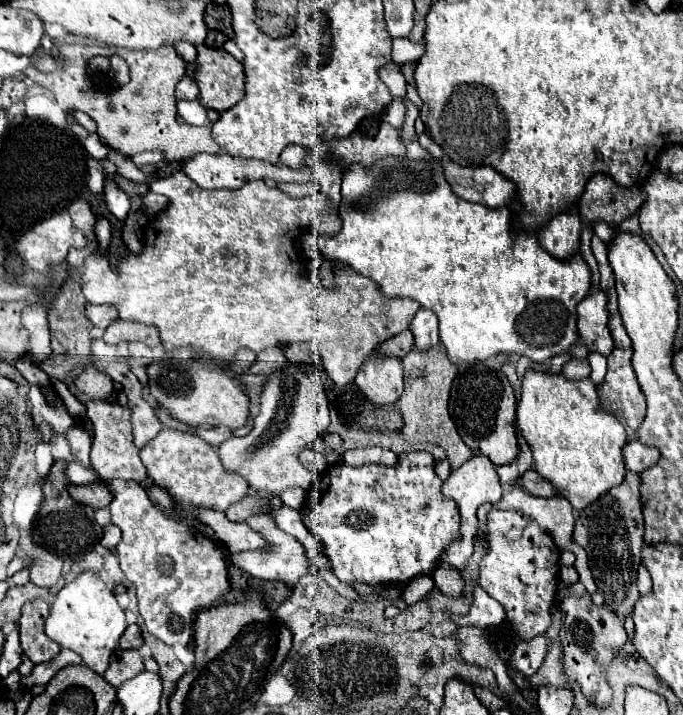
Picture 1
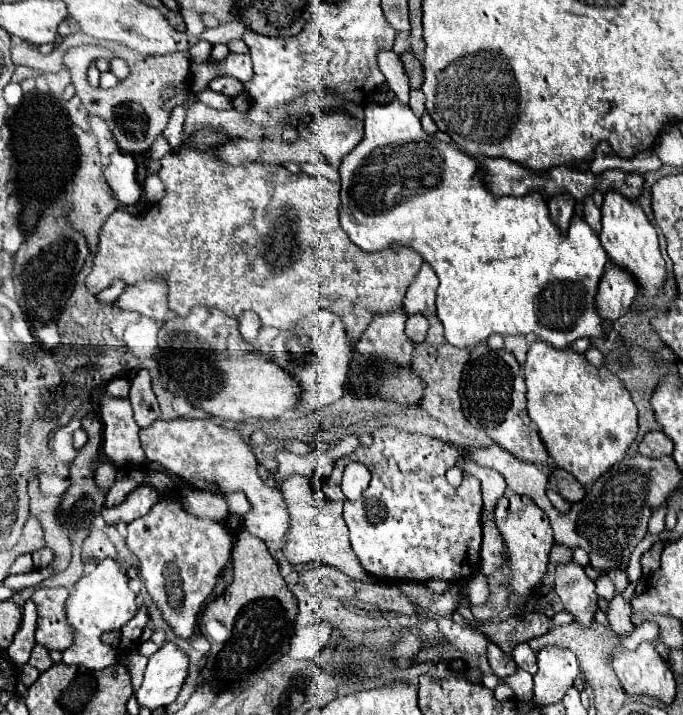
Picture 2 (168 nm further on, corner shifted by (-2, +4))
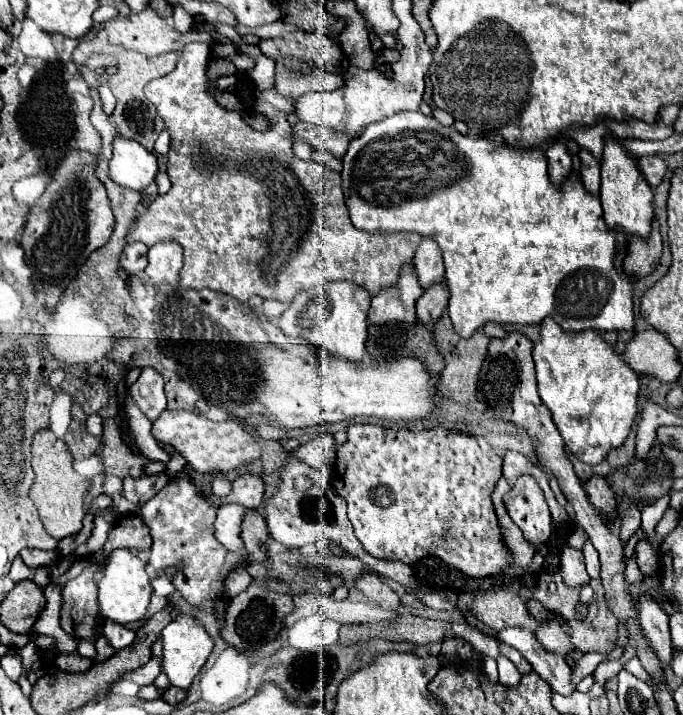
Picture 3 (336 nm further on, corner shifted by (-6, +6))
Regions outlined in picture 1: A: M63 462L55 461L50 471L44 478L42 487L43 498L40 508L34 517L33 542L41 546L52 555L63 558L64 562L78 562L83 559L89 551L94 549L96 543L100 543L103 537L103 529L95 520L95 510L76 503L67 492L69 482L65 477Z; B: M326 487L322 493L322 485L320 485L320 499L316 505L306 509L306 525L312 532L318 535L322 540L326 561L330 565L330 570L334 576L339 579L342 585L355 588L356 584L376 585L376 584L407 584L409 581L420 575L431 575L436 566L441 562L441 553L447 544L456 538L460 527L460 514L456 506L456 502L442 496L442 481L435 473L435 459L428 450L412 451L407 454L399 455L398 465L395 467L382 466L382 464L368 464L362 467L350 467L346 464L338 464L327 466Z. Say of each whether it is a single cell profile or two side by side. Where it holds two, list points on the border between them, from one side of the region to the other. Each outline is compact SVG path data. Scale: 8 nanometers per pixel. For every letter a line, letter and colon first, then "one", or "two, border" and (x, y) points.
A: one
B: one

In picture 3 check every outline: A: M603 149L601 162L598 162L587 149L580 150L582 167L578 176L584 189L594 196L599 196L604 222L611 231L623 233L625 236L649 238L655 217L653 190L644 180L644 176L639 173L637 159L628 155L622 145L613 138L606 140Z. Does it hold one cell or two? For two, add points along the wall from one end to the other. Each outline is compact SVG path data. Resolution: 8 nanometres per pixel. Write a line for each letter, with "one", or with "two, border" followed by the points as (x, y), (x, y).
A: two, border (601, 162), (600, 179), (599, 195)

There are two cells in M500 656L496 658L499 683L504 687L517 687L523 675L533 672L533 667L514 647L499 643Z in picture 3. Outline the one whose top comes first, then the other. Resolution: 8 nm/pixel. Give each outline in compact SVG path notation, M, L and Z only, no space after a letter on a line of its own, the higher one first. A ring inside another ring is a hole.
M499 643L499 653L500 655L507 657L522 675L528 675L533 672L532 665L530 665L530 663L528 663L528 661L520 655L520 652L514 649L514 647L510 647L510 645L504 643Z
M500 655L495 661L499 671L500 685L504 685L504 687L517 687L523 677L518 669L504 655Z

